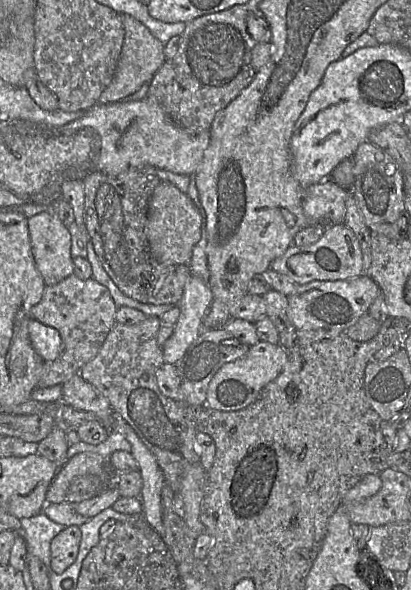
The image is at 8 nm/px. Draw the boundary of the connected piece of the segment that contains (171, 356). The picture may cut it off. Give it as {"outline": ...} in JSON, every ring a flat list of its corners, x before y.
{"outline":[[192,275,178,304,180,315,173,333,162,346,164,363,175,364,203,331,203,318,212,302,212,292,200,277]]}

